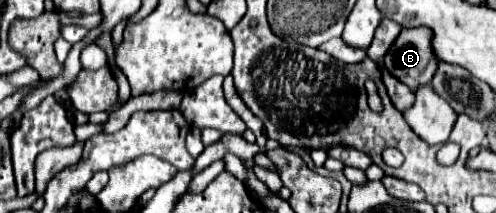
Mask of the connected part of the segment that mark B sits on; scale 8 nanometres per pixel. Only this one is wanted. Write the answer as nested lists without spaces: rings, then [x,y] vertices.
[[[404,28],[384,56],[386,70],[410,90],[430,84],[438,58],[432,50],[432,30]]]

